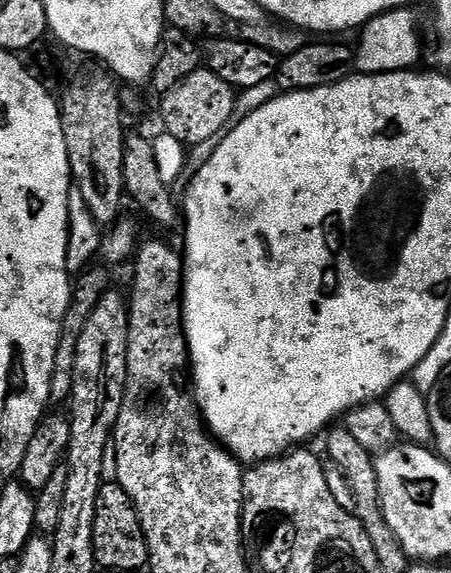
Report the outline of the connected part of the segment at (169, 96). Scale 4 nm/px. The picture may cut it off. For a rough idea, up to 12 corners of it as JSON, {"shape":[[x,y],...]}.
{"shape":[[201,66],[162,93],[166,135],[214,141],[236,89]]}

